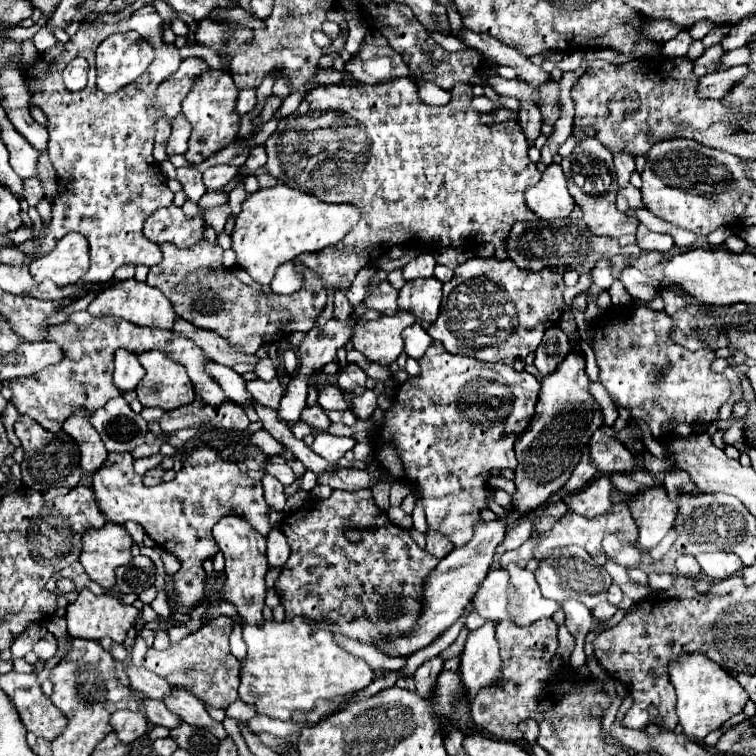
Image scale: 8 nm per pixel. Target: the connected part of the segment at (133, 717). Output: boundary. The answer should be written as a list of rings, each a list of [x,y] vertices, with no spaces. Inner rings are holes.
[[[118,710],[110,718],[110,726],[112,726],[112,732],[118,734],[118,740],[122,744],[132,744],[136,738],[140,738],[146,732],[148,722],[142,712]]]

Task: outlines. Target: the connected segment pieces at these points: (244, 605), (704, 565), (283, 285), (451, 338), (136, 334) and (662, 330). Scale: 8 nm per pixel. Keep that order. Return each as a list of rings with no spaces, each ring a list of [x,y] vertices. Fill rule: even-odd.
[[[224,516],[216,526],[214,526],[214,540],[218,544],[218,548],[224,554],[226,560],[226,582],[222,586],[222,590],[218,594],[214,594],[212,598],[208,598],[206,602],[202,602],[191,613],[191,619],[179,626],[172,627],[168,630],[170,642],[179,642],[188,634],[198,630],[202,625],[202,617],[207,609],[216,604],[216,602],[230,602],[236,606],[236,622],[238,624],[256,624],[262,626],[264,618],[262,618],[262,610],[264,610],[264,596],[266,596],[266,584],[264,584],[264,576],[268,572],[268,560],[266,560],[266,540],[262,540],[262,536],[258,536],[258,532],[254,532],[254,528],[250,528],[250,524],[246,524],[246,520],[240,520],[240,516]]]
[[[732,552],[696,554],[696,562],[700,564],[704,576],[708,576],[710,580],[726,580],[742,570],[742,562]]]
[[[309,254],[301,255],[293,261],[287,262],[280,266],[275,273],[275,276],[270,284],[272,292],[276,294],[288,295],[293,292],[293,280],[291,280],[292,267],[297,262],[301,262],[305,265],[305,257]]]
[[[470,258],[462,262],[454,270],[454,278],[444,284],[444,296],[442,296],[442,308],[440,316],[436,322],[430,324],[428,334],[442,342],[444,348],[452,354],[460,356],[472,356],[476,360],[484,362],[504,362],[512,366],[514,370],[524,370],[524,360],[530,352],[538,348],[542,342],[544,330],[550,328],[554,322],[558,324],[562,318],[562,290],[564,282],[560,274],[552,270],[542,270],[542,272],[530,272],[518,268],[512,260],[496,260],[496,258]],[[492,306],[500,308],[502,314],[492,316]],[[506,306],[512,306],[516,310],[516,316],[508,316],[508,310],[504,312]]]
[[[88,310],[72,312],[66,322],[50,328],[50,340],[62,344],[66,350],[66,358],[54,366],[46,366],[34,376],[22,376],[12,378],[10,390],[12,390],[12,404],[16,406],[20,416],[30,416],[36,420],[42,428],[50,432],[62,430],[64,420],[78,408],[84,410],[98,410],[106,402],[110,402],[114,396],[120,396],[120,392],[114,388],[110,380],[110,372],[114,370],[114,352],[118,348],[126,348],[134,354],[146,352],[146,350],[166,350],[170,356],[174,356],[178,362],[182,362],[188,368],[188,376],[194,384],[194,390],[198,392],[202,404],[208,406],[220,406],[222,402],[228,402],[228,396],[220,388],[220,384],[206,372],[206,366],[212,362],[202,348],[192,344],[188,338],[162,328],[148,328],[130,324],[128,320],[122,320],[120,316],[92,316]]]
[[[645,306],[636,307],[630,319],[617,324],[604,324],[601,322],[594,329],[595,336],[592,338],[592,350],[598,360],[600,368],[600,384],[606,388],[610,394],[616,410],[628,410],[630,418],[626,422],[626,428],[632,430],[642,430],[640,422],[646,424],[650,430],[652,438],[666,436],[672,432],[680,422],[684,424],[710,424],[718,416],[718,408],[730,398],[730,384],[722,374],[712,374],[710,372],[710,362],[714,360],[714,352],[708,348],[702,350],[688,350],[680,344],[676,344],[670,338],[674,322],[670,316],[664,312],[656,312]]]

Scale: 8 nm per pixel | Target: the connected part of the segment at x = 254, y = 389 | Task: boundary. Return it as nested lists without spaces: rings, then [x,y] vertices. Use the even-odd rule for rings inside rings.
[[[274,378],[272,382],[264,382],[264,380],[252,380],[246,384],[246,390],[254,396],[254,400],[260,404],[260,406],[266,406],[266,408],[272,408],[272,410],[278,410],[278,404],[280,404],[280,398],[284,396],[284,388],[280,386],[280,380]]]

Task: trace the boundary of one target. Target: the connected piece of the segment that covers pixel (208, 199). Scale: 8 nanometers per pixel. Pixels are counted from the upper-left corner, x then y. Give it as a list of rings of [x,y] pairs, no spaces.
[[[212,190],[206,191],[198,202],[200,206],[198,206],[198,210],[206,210],[206,208],[210,208],[210,206],[220,206],[226,204],[228,202],[229,193],[223,192],[221,190]]]

